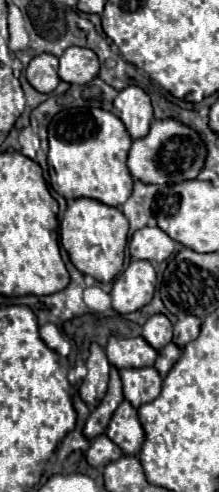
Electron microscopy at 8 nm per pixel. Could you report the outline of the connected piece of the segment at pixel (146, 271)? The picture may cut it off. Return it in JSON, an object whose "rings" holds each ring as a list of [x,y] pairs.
{"rings":[[[133,261],[113,283],[113,309],[121,315],[145,307],[155,293],[155,269],[149,261]]]}

